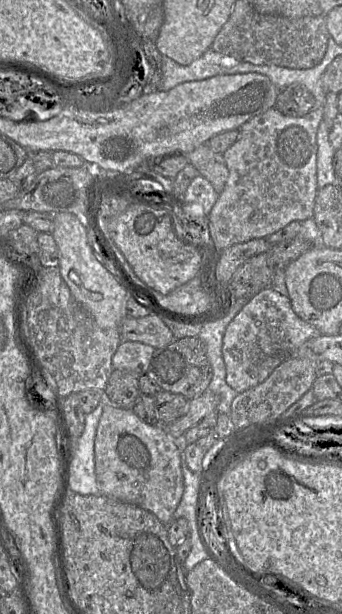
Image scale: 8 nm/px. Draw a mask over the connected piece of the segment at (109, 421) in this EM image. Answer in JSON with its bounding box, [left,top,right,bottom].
[94,405,184,524]

